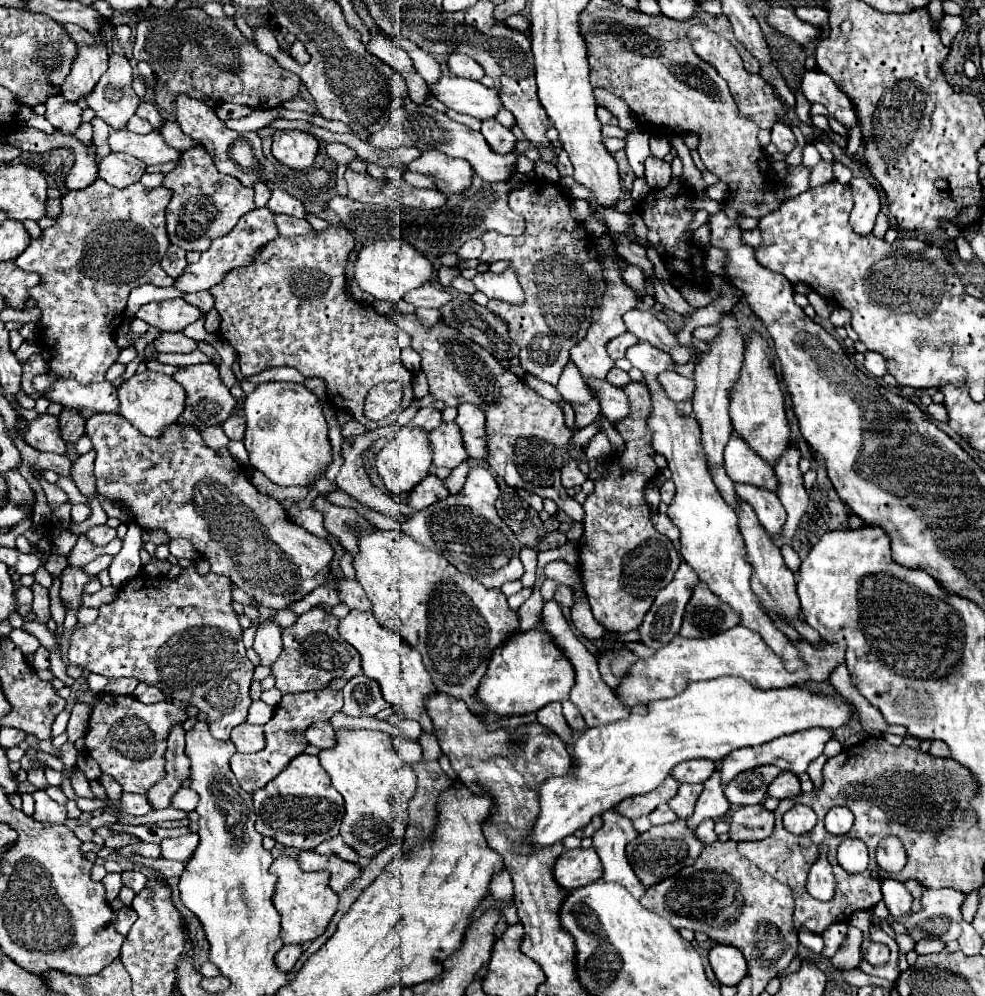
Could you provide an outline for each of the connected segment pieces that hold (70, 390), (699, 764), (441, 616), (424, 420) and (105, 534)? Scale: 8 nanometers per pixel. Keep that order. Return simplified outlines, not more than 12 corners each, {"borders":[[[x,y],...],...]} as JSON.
{"borders":[[[109,381],[57,383],[49,401],[69,409],[117,413],[117,389]],[[691,759],[673,767],[679,783],[703,783],[717,771],[711,759]],[[359,531],[353,567],[435,687],[471,699],[519,629],[499,587],[403,531]],[[421,409],[411,423],[423,431],[441,423],[441,413],[433,409]],[[95,525],[87,533],[93,545],[107,545],[117,537],[109,525]]]}

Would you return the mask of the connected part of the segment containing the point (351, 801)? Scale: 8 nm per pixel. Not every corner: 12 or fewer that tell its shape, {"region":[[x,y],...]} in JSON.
{"region":[[383,731],[319,753],[361,857],[405,837],[415,771]]}

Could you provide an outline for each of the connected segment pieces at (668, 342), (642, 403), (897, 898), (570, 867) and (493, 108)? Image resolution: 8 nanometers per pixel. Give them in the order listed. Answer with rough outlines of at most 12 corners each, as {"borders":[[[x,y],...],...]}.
{"borders":[[[631,309],[623,317],[627,331],[669,351],[677,363],[693,357],[689,347],[653,313]],[[623,387],[625,449],[583,503],[593,617],[641,625],[681,565],[657,533],[649,391]],[[883,879],[883,901],[893,917],[911,911],[913,897],[901,881]],[[593,849],[563,851],[553,877],[567,891],[603,877]],[[441,75],[427,89],[447,107],[477,119],[501,107],[495,89]]]}

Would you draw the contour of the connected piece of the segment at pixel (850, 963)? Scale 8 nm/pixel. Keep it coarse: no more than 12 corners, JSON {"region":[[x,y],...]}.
{"region":[[849,927],[845,945],[833,955],[839,971],[859,965],[863,933]]}

